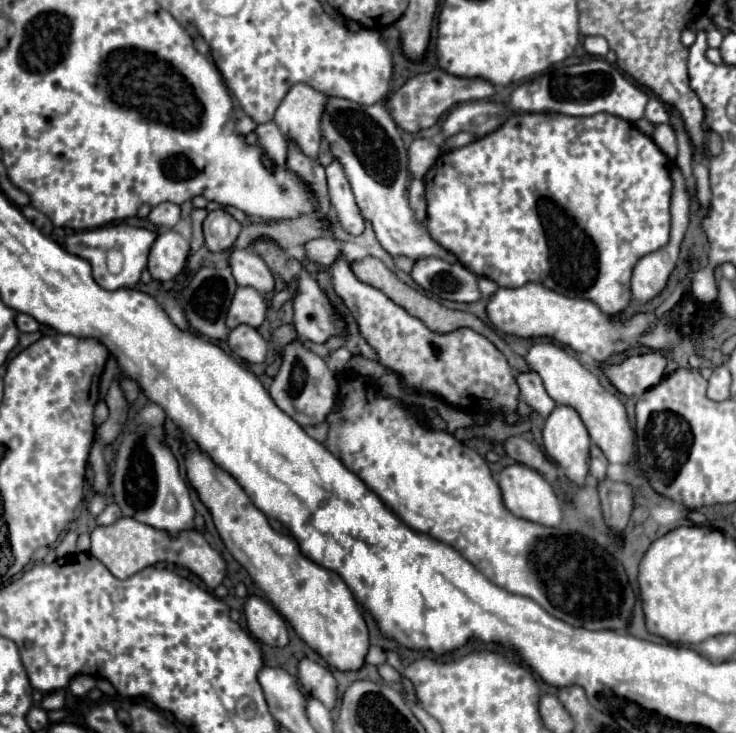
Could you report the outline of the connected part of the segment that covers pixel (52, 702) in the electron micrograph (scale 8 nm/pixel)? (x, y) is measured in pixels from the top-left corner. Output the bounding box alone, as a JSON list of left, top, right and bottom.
[40,688,67,711]

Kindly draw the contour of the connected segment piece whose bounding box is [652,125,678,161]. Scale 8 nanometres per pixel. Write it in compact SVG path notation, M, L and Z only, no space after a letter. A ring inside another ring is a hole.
M669 125L668 131L654 131L652 139L654 139L654 143L656 143L656 145L658 145L666 155L668 155L668 159L670 159L670 161L674 161L674 159L676 159L678 151L676 135Z

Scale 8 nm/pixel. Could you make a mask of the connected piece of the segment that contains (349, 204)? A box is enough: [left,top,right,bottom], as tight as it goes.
[326,161,364,235]

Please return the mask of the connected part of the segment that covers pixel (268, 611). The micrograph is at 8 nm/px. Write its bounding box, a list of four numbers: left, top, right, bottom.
[244,597,288,647]

